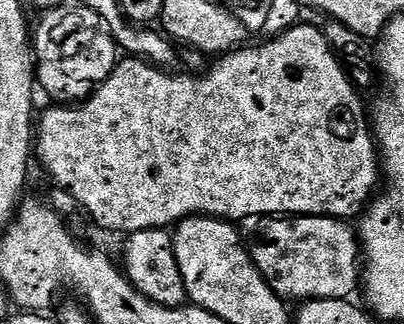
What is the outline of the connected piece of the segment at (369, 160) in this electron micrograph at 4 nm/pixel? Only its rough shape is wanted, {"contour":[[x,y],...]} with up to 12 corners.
{"contour":[[298,23],[37,121],[103,229],[362,214],[369,113]]}

